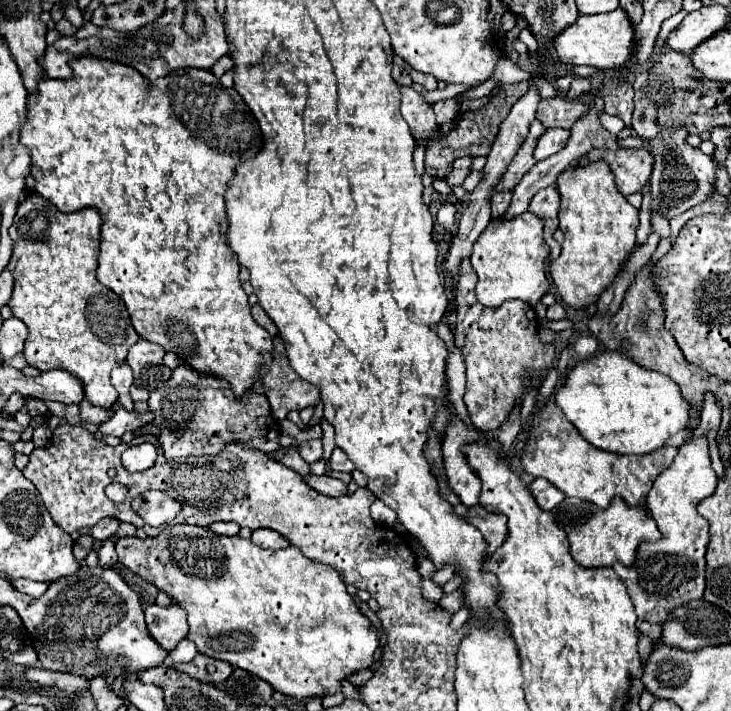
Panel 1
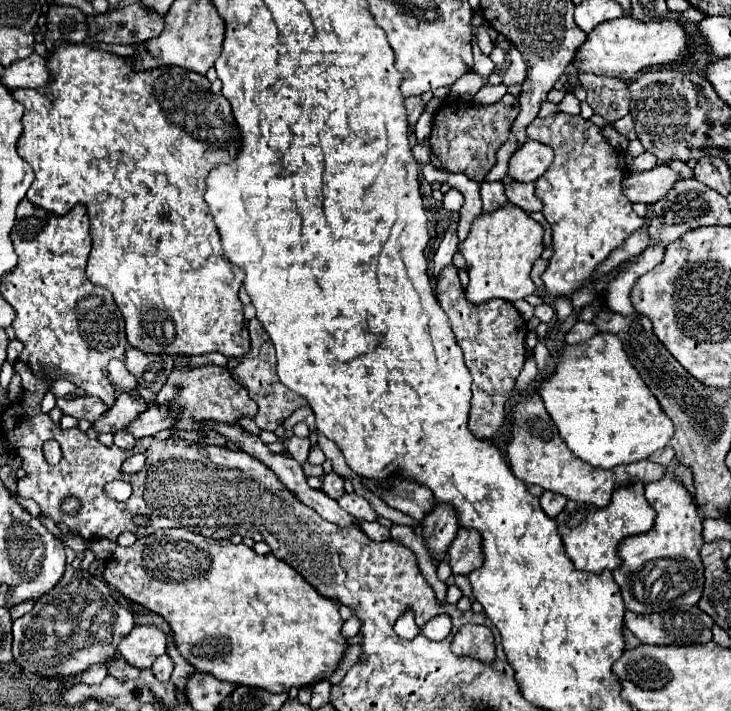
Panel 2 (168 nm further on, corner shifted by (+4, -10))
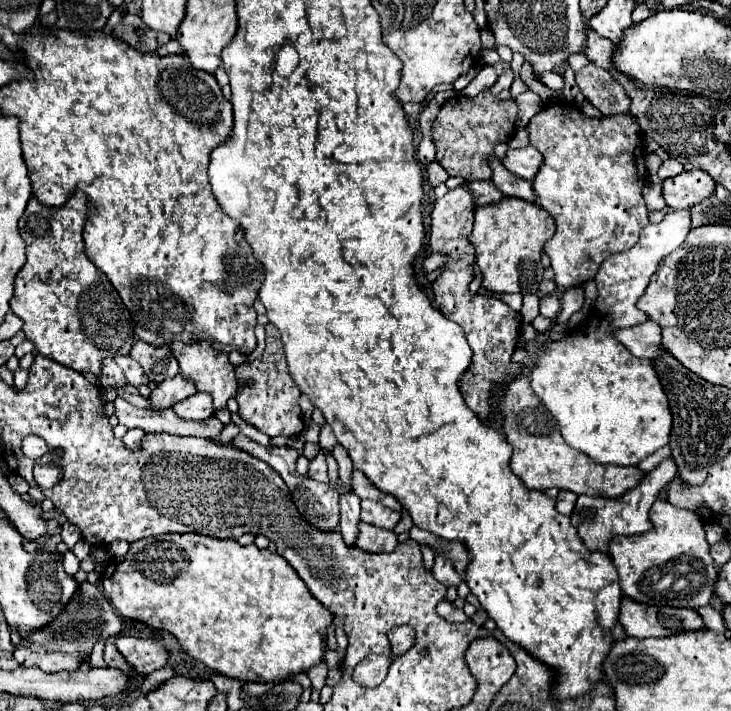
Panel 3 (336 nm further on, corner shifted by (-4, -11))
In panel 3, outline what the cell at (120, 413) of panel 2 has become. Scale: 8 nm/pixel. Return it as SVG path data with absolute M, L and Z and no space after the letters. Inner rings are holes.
M177 374L175 378L167 378L161 384L157 384L157 388L151 392L151 408L155 410L163 410L163 408L171 408L177 402L193 396L197 392L195 382L183 378L181 374Z

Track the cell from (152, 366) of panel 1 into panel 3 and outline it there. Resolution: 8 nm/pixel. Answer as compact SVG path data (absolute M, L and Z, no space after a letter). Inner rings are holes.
M137 340L133 344L129 356L143 366L145 374L155 384L163 382L165 378L173 378L173 376L179 374L177 360L175 360L175 356L171 354L171 350L167 346L159 346L157 348L157 346L151 346L147 342Z

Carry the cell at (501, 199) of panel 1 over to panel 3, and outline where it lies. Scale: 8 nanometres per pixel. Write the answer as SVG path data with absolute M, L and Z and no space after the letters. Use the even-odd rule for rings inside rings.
M483 180L483 182L469 182L467 184L469 190L473 192L475 196L475 204L477 206L487 206L487 204L493 204L493 202L499 202L499 198L503 198L503 194L495 188L495 184L491 180Z

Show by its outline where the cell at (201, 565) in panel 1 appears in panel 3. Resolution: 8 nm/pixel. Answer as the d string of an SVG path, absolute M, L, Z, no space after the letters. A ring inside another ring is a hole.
M161 534L161 536L141 538L129 546L129 552L123 558L119 558L115 564L113 564L113 560L107 564L103 578L101 578L101 584L103 584L105 594L109 596L111 604L115 606L115 610L119 612L121 618L135 620L135 622L141 622L145 626L171 632L179 640L181 648L191 658L203 662L207 668L211 668L223 676L243 680L243 682L283 682L289 674L307 672L311 666L321 662L323 652L325 652L323 630L333 622L331 612L323 604L319 604L319 600L315 600L311 596L305 582L297 576L297 572L279 554L273 554L269 550L259 550L255 544L241 546L237 540L219 540L219 538L209 538L203 534Z

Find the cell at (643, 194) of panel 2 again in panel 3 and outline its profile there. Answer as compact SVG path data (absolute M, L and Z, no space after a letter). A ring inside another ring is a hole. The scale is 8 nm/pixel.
M689 170L663 182L663 196L673 210L691 208L715 194L715 182L703 170Z

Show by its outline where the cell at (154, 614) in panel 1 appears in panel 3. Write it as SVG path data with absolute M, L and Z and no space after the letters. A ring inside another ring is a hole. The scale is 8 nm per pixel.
M117 636L115 646L137 674L145 676L167 664L167 652L159 640Z

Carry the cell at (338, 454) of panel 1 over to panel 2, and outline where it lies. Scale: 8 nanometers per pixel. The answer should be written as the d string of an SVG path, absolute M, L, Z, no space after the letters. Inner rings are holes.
M331 471L331 473L327 473L325 477L323 477L323 491L331 497L331 499L339 499L345 491L343 491L343 477L341 475L337 475L335 471Z

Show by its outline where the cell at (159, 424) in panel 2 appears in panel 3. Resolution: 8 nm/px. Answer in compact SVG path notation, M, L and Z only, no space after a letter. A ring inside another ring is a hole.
M197 392L197 394L185 398L183 402L175 404L173 410L181 418L189 418L189 420L209 420L215 414L211 394L207 394L207 392Z

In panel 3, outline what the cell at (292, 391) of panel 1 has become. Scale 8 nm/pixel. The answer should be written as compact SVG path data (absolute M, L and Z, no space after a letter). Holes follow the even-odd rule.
M269 322L267 326L267 346L261 358L253 360L251 364L243 364L235 368L235 374L239 378L239 392L237 392L237 404L239 404L239 416L255 426L259 432L265 432L269 438L275 436L299 436L305 428L305 422L301 418L299 408L299 386L291 380L291 374L287 372L287 360L283 352L283 342L279 340L279 330ZM245 380L253 380L253 386L243 388Z

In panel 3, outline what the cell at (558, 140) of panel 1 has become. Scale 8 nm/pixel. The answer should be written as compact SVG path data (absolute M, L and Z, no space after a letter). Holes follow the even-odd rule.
M525 146L525 148L509 148L507 154L501 160L505 164L505 168L513 174L517 174L523 180L533 180L533 176L537 174L543 156L533 148L533 146Z

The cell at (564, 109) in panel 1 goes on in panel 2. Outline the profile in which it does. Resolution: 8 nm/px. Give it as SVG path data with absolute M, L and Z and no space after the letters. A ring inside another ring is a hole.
M557 111L551 117L537 117L527 129L529 139L555 149L555 161L535 183L535 193L543 201L543 215L553 229L553 257L541 275L547 291L555 297L571 297L597 271L597 267L641 225L643 219L631 209L621 193L625 171L617 163L619 151L601 135L599 127L581 115Z

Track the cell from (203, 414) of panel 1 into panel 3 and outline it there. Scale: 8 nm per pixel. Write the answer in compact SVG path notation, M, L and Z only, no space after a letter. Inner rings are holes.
M199 340L199 342L175 342L169 346L173 356L177 358L179 362L179 368L181 368L181 374L191 378L197 386L197 390L205 390L205 392L211 392L213 394L213 404L215 404L215 410L221 410L227 406L227 400L233 398L237 394L237 388L239 388L239 382L237 382L237 376L235 376L235 366L229 362L227 358L227 352L219 352L215 348L211 348L211 342L209 340Z

